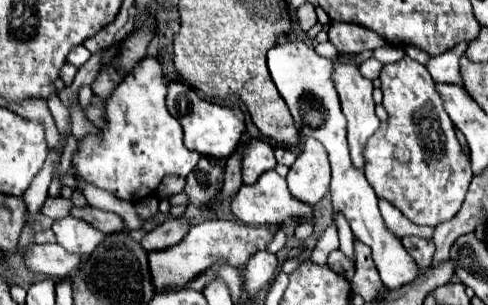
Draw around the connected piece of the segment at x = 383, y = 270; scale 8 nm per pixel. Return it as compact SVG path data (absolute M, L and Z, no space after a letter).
M290 41L288 45L278 45L276 49L270 49L268 69L270 69L272 81L276 83L282 99L286 101L296 121L300 135L314 137L328 151L328 159L332 165L330 193L334 199L334 211L342 211L352 227L354 237L372 249L372 259L376 263L376 269L380 273L384 287L396 289L414 281L418 275L416 261L408 255L408 251L404 251L400 237L396 237L384 225L378 209L378 197L372 185L366 183L364 171L356 171L356 167L352 167L348 141L346 141L346 119L344 119L344 113L340 111L338 93L330 79L332 61L320 57L314 49L310 49L302 41Z

